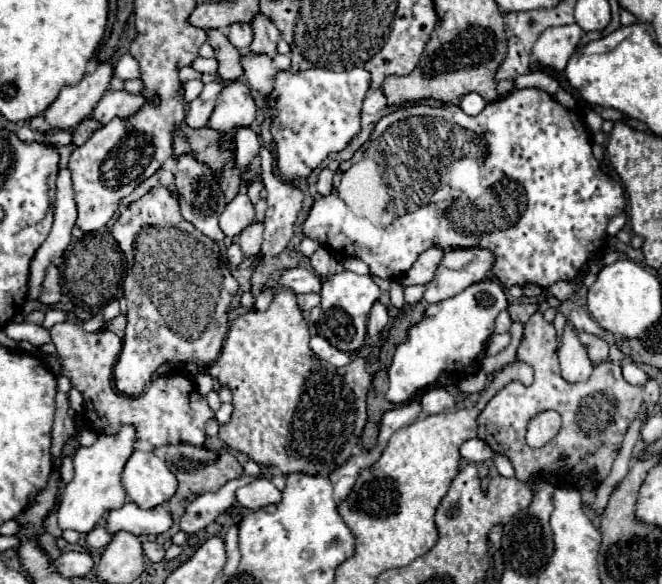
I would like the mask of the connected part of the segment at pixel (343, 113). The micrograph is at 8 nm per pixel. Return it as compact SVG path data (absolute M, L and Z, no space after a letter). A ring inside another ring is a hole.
M312 68L302 72L278 72L274 78L274 94L266 112L270 114L270 150L274 154L274 170L282 182L302 182L322 160L334 152L342 152L360 134L360 114L366 92L370 90L370 74L362 68L348 72L330 72Z

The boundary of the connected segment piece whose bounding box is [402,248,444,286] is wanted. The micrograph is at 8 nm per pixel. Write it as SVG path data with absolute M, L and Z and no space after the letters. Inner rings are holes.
M430 248L424 254L420 254L420 258L414 262L414 266L404 274L402 284L404 286L426 286L430 284L430 278L434 278L434 270L438 268L440 260L442 260L442 250L440 248Z

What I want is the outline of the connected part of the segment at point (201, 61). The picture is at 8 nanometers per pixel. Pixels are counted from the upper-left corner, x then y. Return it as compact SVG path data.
M198 58L194 64L192 64L194 70L202 72L202 74L216 74L218 72L218 62L214 58Z

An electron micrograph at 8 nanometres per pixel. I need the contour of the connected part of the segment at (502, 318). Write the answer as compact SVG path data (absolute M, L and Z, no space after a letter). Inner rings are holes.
M502 310L496 318L496 334L504 334L504 332L510 332L510 326L512 326L512 320L510 320L510 314L506 310Z

